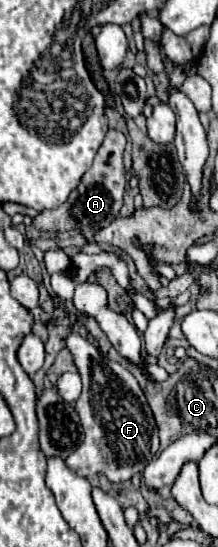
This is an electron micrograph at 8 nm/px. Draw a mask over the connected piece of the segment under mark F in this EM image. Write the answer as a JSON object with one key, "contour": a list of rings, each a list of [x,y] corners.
{"contour":[[[70,334],[66,338],[66,346],[72,354],[72,360],[78,368],[78,374],[82,378],[82,394],[76,400],[76,412],[80,416],[80,424],[84,428],[84,442],[80,444],[80,448],[76,452],[72,452],[66,458],[66,464],[72,472],[76,472],[78,476],[96,476],[96,474],[106,474],[106,478],[114,484],[126,482],[130,480],[134,474],[140,474],[146,464],[158,454],[158,428],[154,424],[154,416],[150,412],[150,406],[146,402],[146,396],[140,388],[140,384],[136,382],[136,378],[118,362],[108,360],[100,354],[100,350],[84,336],[80,334]]]}

